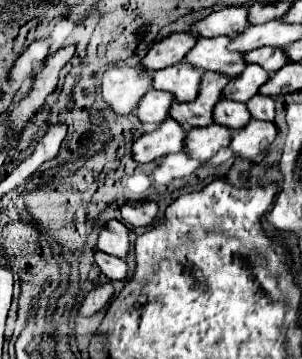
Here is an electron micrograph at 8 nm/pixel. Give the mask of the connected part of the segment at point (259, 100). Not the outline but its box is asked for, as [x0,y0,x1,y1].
[247,94,275,120]

